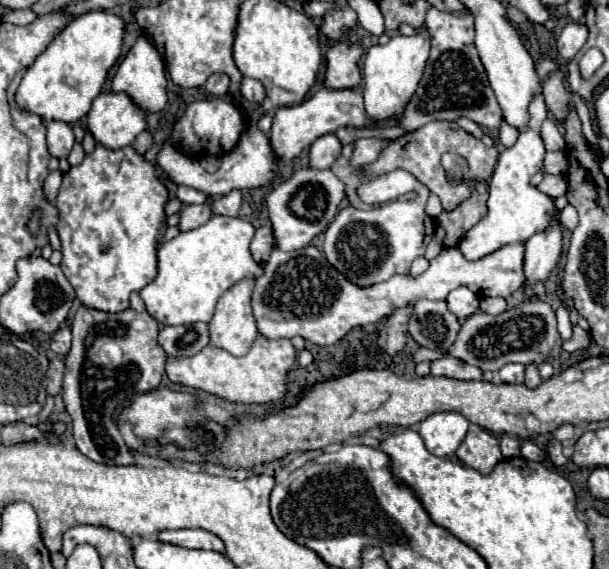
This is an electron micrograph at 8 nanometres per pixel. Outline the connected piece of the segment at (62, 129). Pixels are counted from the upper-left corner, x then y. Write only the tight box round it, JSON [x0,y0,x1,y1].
[46,121,74,159]

